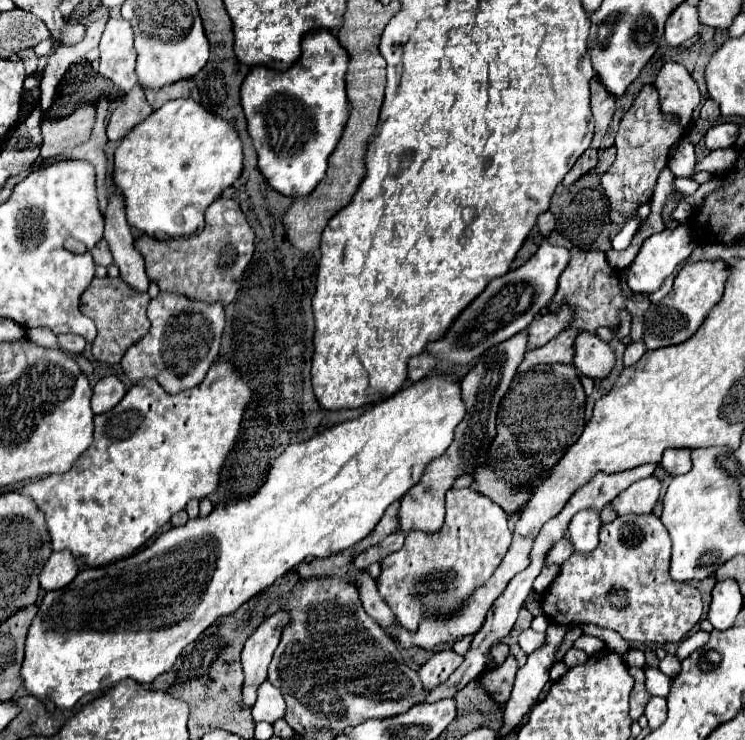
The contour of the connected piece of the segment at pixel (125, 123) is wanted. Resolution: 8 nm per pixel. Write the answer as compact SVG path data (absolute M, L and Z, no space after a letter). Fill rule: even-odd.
M137 85L133 87L117 105L117 109L111 113L107 123L107 137L111 141L123 139L135 125L145 121L145 117L151 115L151 105L145 99L143 89Z

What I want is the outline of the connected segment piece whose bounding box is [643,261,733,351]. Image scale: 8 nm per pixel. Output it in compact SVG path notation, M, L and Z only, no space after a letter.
M693 261L693 263L683 263L681 271L677 273L675 281L673 281L673 289L671 293L667 293L657 305L651 305L645 313L645 323L643 323L643 343L649 351L653 349L661 349L661 347L669 347L669 345L677 345L683 343L687 339L691 339L697 329L701 327L701 323L707 319L709 311L721 301L723 297L723 289L725 289L725 281L729 279L729 271L727 269L729 263L725 261Z

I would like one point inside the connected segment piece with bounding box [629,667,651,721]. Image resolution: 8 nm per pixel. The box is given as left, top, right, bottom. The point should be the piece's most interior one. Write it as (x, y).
(639, 696)

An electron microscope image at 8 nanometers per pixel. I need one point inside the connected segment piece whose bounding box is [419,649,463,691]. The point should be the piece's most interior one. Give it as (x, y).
(437, 670)

